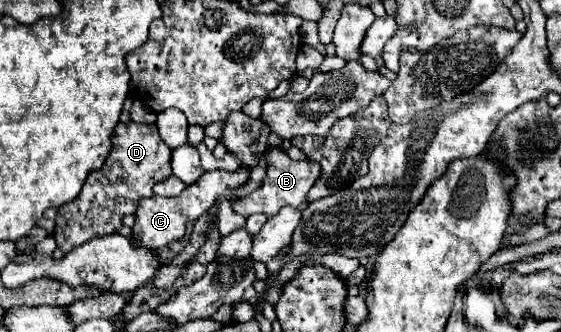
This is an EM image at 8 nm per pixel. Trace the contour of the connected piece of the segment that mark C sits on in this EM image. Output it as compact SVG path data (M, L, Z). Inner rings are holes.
M240 169L236 173L228 171L206 171L196 183L188 185L178 197L160 197L154 195L150 199L142 199L134 211L134 225L132 225L132 243L146 247L146 249L160 249L170 245L176 239L184 237L186 223L196 221L200 215L204 215L214 203L216 197L226 189L238 189L248 181L248 169Z

